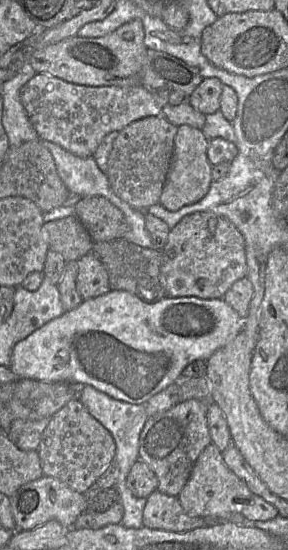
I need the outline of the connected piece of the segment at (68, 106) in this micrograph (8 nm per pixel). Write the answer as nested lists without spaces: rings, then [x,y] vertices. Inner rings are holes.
[[[35,74],[20,89],[20,100],[24,106],[29,121],[34,127],[39,139],[59,145],[64,150],[82,158],[91,157],[103,138],[111,132],[121,131],[131,123],[150,116],[161,117],[176,125],[189,125],[201,130],[206,116],[195,110],[188,102],[179,105],[161,103],[156,92],[136,86],[87,86],[67,82],[49,74]]]

